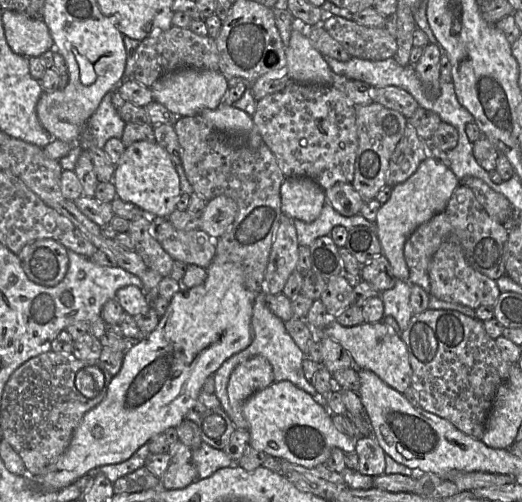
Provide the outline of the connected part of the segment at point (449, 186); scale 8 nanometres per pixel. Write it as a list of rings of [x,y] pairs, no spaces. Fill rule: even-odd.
[[[434,158],[425,159],[416,172],[405,182],[392,188],[389,200],[382,204],[375,222],[382,255],[390,263],[398,280],[408,281],[409,268],[404,258],[404,245],[409,236],[423,223],[442,212],[460,180],[443,162]]]

